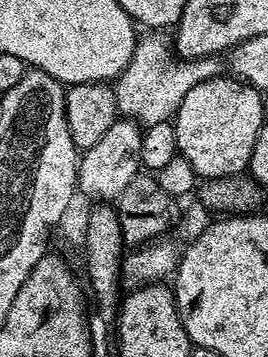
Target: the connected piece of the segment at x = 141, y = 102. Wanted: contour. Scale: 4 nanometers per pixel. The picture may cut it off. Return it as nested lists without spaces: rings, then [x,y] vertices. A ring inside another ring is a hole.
[[[140,38],[129,65],[114,80],[115,100],[119,115],[132,117],[142,124],[168,121],[178,111],[185,93],[203,79],[214,79],[220,74],[219,59],[215,57],[184,58],[174,57],[172,48],[167,48],[159,39]]]

